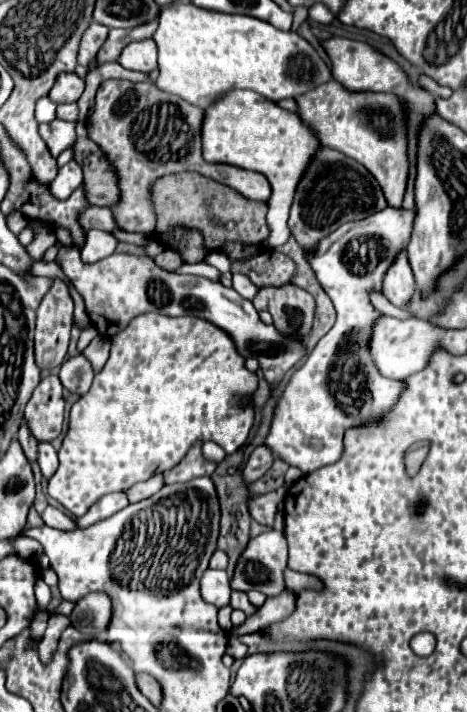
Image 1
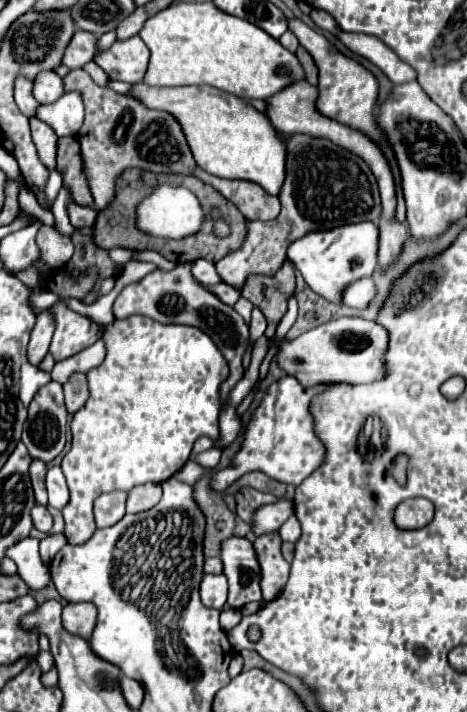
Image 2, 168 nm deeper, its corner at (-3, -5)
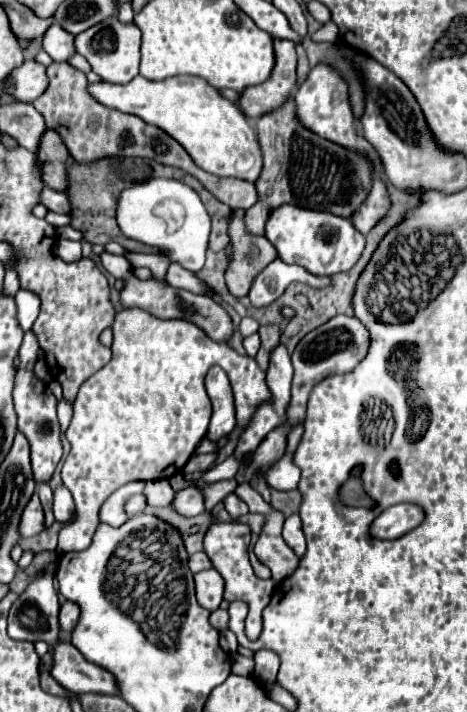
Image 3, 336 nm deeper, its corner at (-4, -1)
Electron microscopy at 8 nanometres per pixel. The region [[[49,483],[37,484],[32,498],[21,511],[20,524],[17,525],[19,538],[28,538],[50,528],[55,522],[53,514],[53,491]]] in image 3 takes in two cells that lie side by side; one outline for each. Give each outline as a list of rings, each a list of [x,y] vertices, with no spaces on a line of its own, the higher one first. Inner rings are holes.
[[[49,483],[37,484],[35,492],[39,495],[42,510],[44,512],[44,527],[50,528],[55,522],[53,514],[53,491]]]
[[[34,492],[32,498],[24,506],[24,511],[21,511],[17,534],[19,538],[28,538],[38,535],[44,528],[44,512],[39,495]]]

